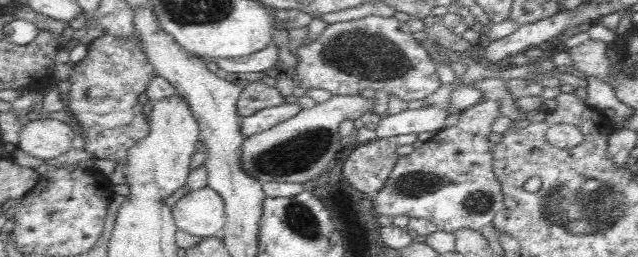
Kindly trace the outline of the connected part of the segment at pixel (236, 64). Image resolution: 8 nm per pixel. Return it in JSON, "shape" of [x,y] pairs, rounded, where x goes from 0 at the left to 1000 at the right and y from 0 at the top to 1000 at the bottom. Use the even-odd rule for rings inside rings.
{"shape":[[[431,167],[404,198],[401,210],[384,218],[382,226],[346,230],[340,226],[337,245],[342,268],[350,268],[356,284],[406,284],[406,276],[426,276],[439,253],[437,206],[440,175]]]}

